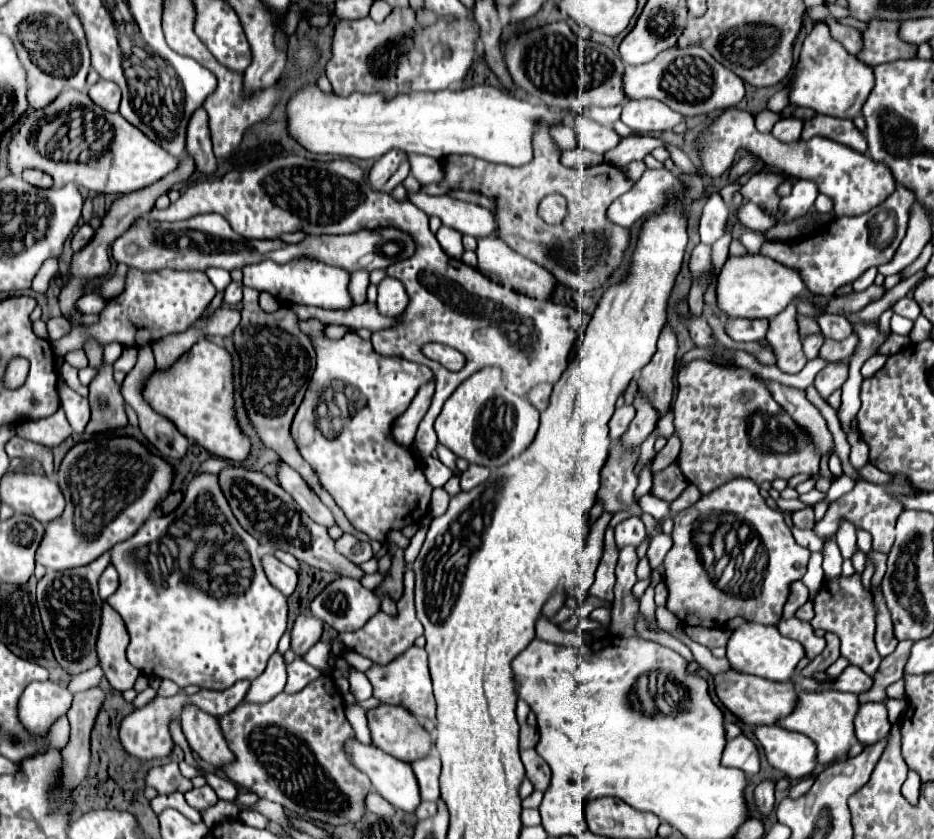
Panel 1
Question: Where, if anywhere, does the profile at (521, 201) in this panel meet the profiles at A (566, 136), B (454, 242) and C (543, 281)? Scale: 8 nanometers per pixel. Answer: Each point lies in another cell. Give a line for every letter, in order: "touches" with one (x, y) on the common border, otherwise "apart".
A: touches (557, 143)
B: apart
C: touches (527, 257)

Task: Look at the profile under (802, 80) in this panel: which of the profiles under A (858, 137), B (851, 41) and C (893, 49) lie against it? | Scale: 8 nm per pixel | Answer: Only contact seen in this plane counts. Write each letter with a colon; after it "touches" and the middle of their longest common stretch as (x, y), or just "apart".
A: touches (834, 116)
B: touches (838, 39)
C: touches (864, 61)

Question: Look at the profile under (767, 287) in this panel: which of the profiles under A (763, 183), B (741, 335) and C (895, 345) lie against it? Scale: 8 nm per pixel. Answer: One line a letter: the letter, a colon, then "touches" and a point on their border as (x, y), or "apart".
A: apart
B: touches (749, 318)
C: apart

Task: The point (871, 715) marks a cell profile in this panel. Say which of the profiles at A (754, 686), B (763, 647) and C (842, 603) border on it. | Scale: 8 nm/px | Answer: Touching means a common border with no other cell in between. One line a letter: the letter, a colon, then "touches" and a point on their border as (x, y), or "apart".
A: apart
B: apart
C: apart

